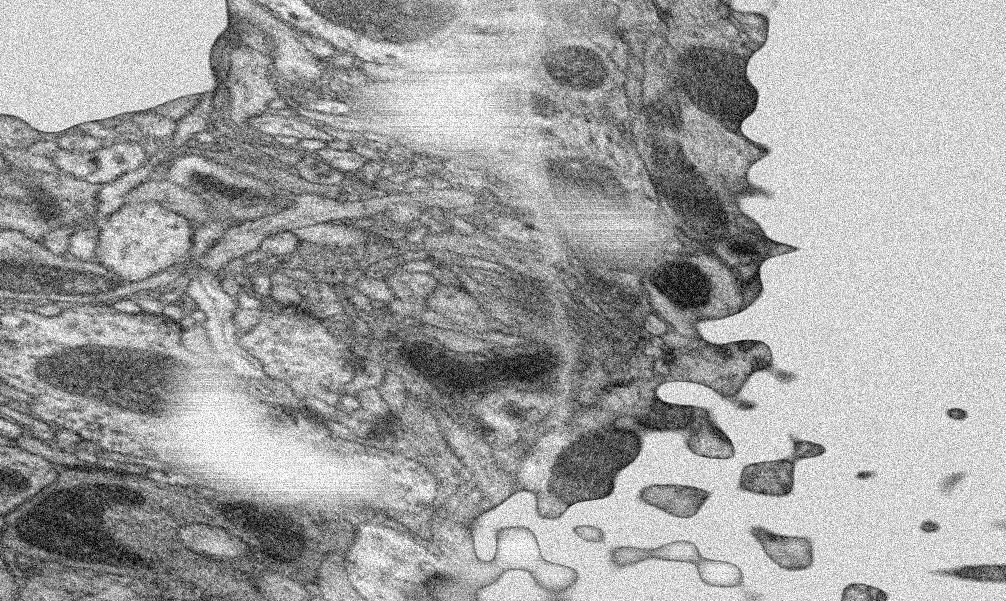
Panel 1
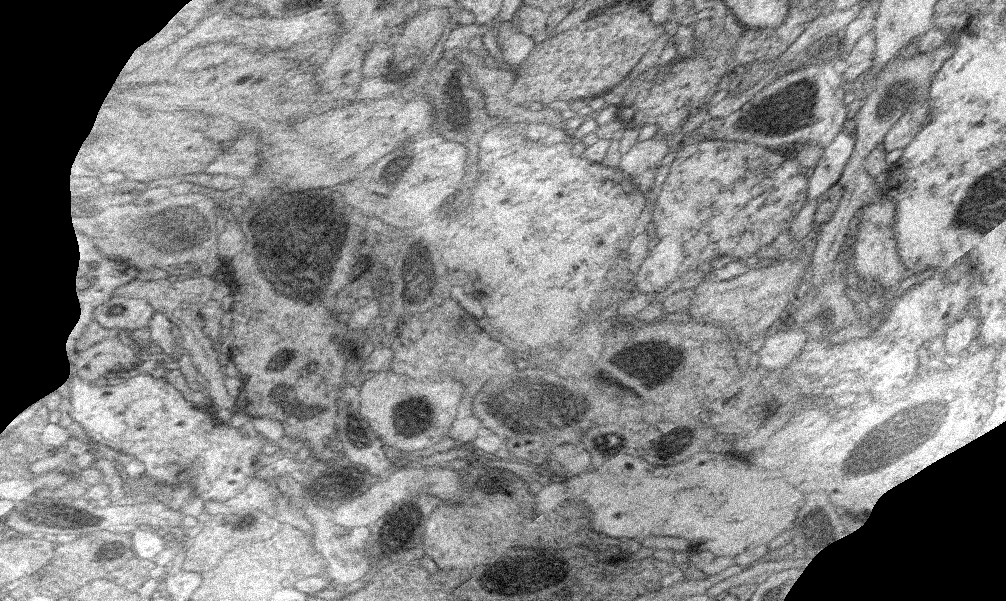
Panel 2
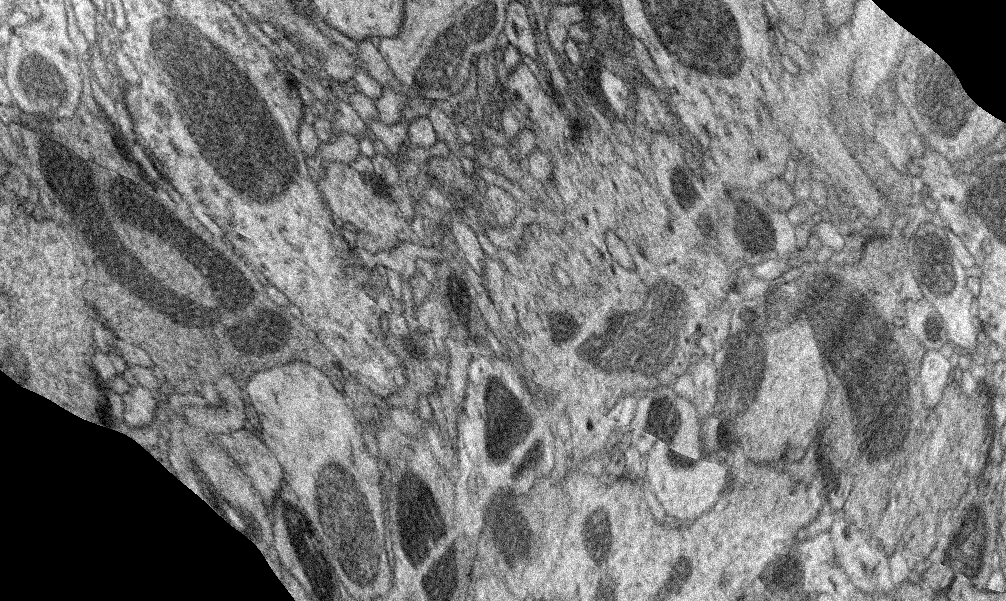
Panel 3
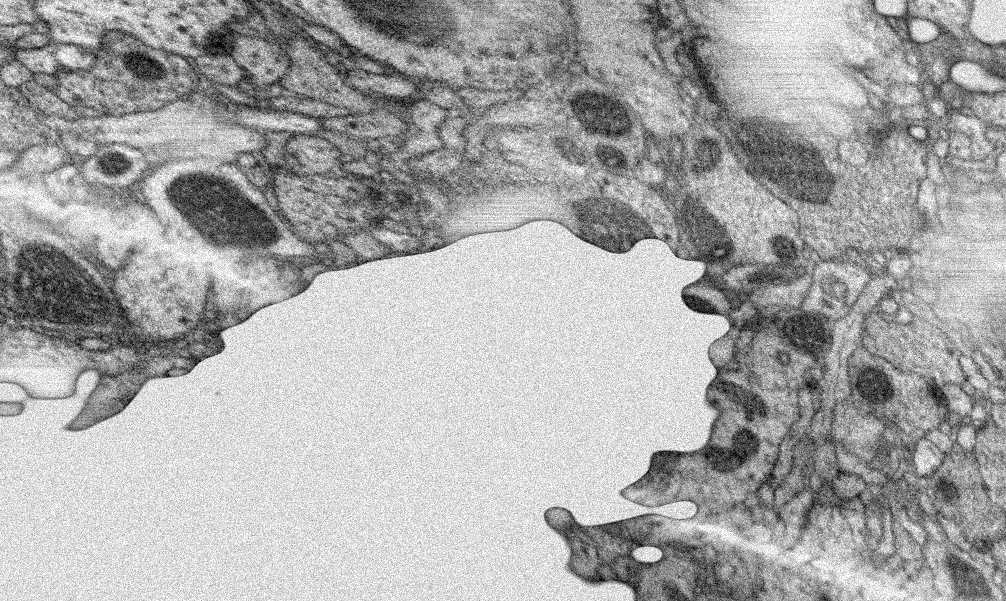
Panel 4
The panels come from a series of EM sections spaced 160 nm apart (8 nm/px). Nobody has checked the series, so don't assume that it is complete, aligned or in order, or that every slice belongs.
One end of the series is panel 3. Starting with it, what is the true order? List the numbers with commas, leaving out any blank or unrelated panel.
3, 1, 4, 2

